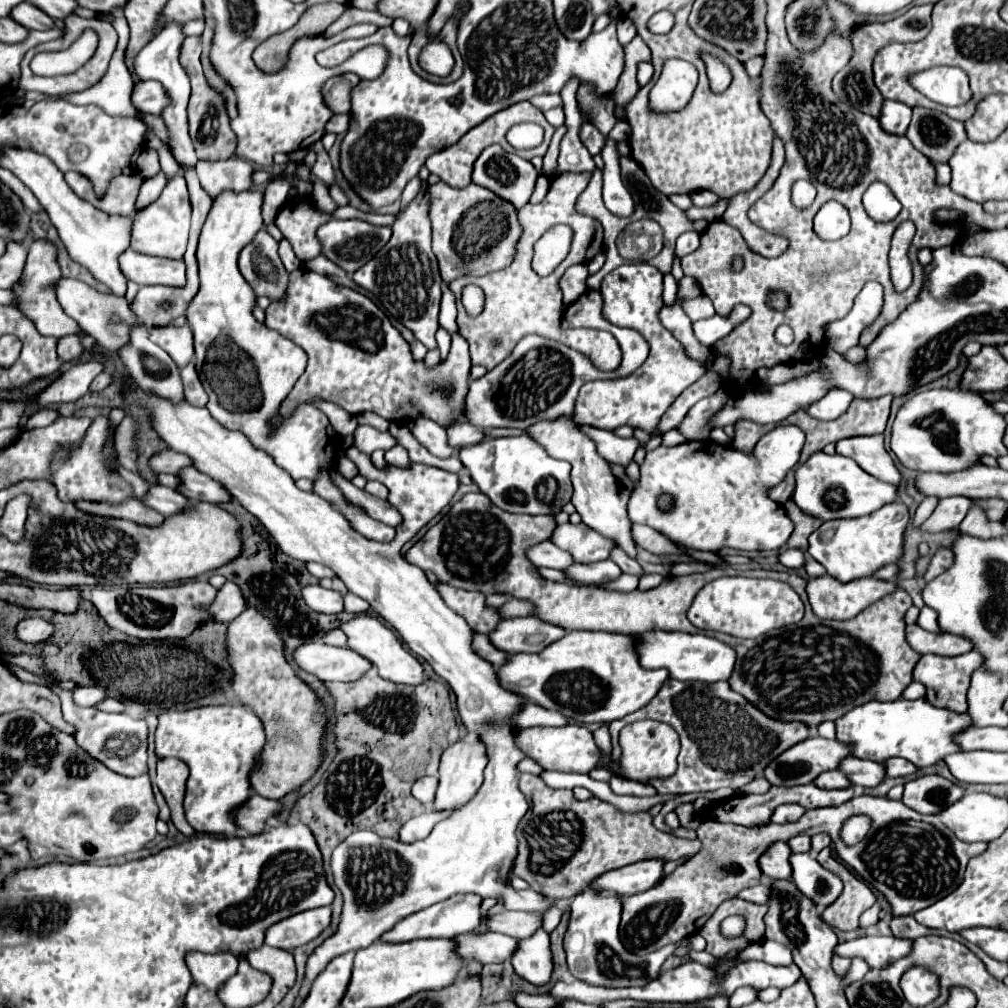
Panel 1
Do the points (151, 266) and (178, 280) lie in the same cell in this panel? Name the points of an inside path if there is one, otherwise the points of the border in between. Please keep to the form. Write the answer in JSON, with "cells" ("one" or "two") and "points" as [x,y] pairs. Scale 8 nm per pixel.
{"cells":"one","points":[[165,271]]}

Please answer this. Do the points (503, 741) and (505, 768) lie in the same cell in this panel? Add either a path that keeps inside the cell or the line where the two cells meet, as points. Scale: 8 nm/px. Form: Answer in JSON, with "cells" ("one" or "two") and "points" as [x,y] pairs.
{"cells":"one","points":[[500,756]]}

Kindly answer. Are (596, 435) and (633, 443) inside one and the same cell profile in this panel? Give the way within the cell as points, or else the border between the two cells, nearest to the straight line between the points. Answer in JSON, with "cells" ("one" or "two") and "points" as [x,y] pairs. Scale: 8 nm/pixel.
{"cells":"one","points":[[608,439]]}

